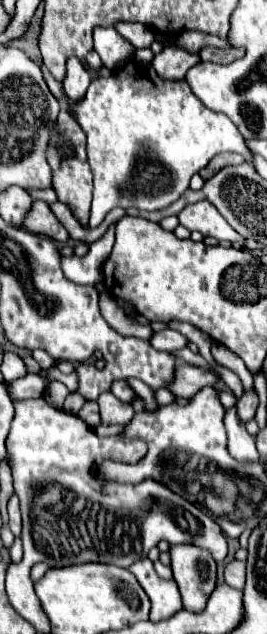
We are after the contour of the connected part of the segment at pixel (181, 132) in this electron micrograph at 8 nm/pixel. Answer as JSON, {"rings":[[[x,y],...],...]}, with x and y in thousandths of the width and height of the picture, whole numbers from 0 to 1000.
{"rings":[[[502,95],[457,104],[449,110],[419,114],[412,123],[345,126],[322,151],[292,161],[255,158],[232,129],[217,129],[187,110],[157,101],[165,126],[187,145],[225,158],[285,186],[285,192],[330,211],[330,259],[352,278],[352,312],[345,312],[345,334],[337,334],[337,356],[360,360],[382,353],[390,341],[434,328],[524,328],[524,331],[599,331],[629,322],[659,319],[712,290],[712,281],[764,265],[809,243],[831,240],[891,240],[936,256],[936,237],[914,230],[899,208],[854,189],[854,183],[794,177],[764,170],[764,164],[727,151],[704,139],[697,126],[614,126],[599,123],[562,101],[517,104]]]}

